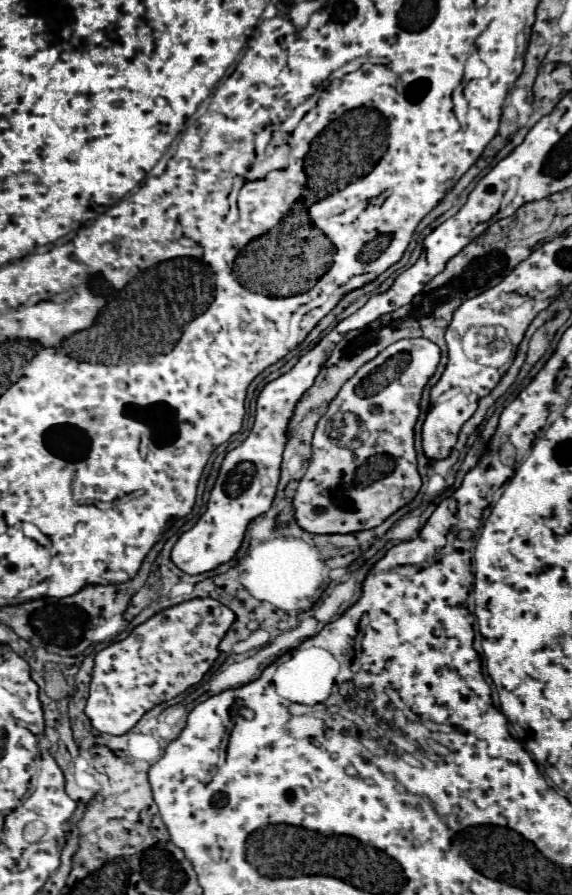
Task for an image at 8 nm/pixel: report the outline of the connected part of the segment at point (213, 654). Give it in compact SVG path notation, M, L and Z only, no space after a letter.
M193 598L155 614L145 624L137 626L125 640L97 652L89 688L91 694L85 708L93 728L115 736L125 734L153 706L201 682L217 660L217 646L233 622L233 610L219 600Z

